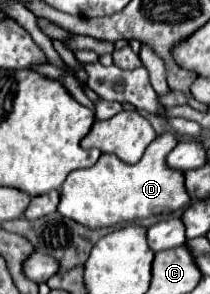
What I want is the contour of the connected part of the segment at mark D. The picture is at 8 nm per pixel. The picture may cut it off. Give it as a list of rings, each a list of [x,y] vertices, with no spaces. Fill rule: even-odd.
[[[163,131],[161,135],[155,137],[155,141],[147,147],[141,161],[135,165],[123,163],[117,155],[103,153],[93,167],[69,173],[69,177],[61,185],[59,211],[65,217],[89,229],[99,229],[117,223],[145,219],[151,215],[169,215],[177,209],[183,209],[191,201],[183,185],[185,173],[171,169],[165,161],[175,145],[177,135],[171,131]]]

